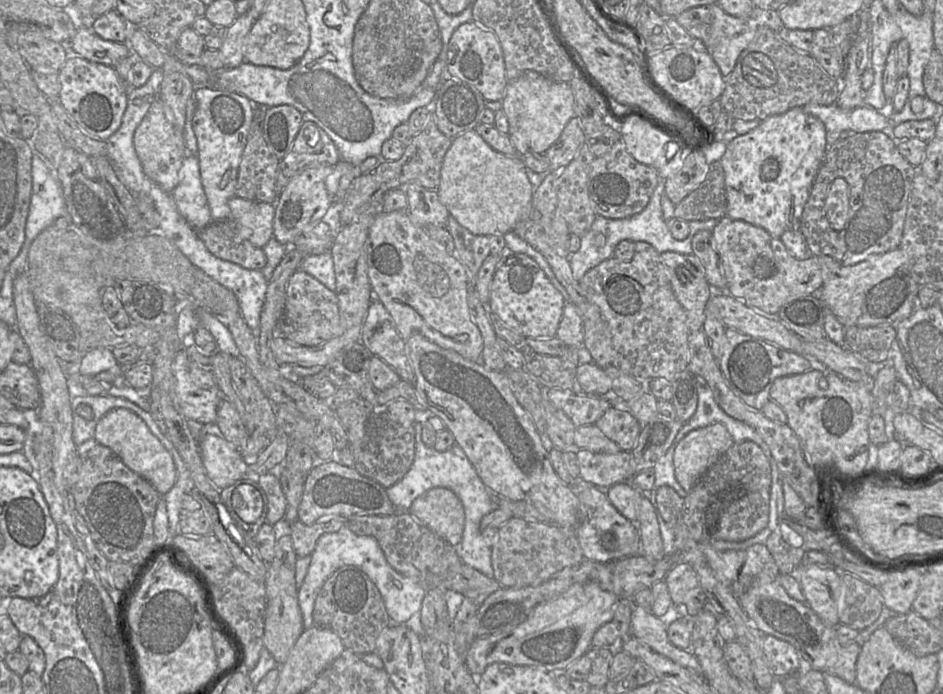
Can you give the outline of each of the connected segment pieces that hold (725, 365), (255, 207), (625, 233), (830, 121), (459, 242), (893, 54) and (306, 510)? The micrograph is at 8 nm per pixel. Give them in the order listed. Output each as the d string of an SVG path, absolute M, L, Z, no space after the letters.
M726 327L726 344L718 359L721 373L729 388L749 407L762 412L763 406L770 399L772 383L779 377L807 372L811 369L825 371L827 368L817 360L805 355L785 350L774 344L756 339Z
M233 197L229 200L230 218L248 229L250 242L262 248L273 237L275 209L272 204Z
M660 179L655 188L649 203L638 214L628 218L611 219L596 215L590 229L580 236L580 248L569 256L569 264L575 279L580 280L590 269L599 265L601 262L613 256L615 247L623 240L632 242L647 242L652 245L659 253L676 252L680 254L692 254L691 238L700 230L707 230L712 232L718 219L708 219L704 221L690 221L690 236L685 240L675 239L670 230L668 222L663 218L661 208L661 198L664 195L665 180Z
M809 103L802 109L823 122L828 146L837 142L844 130L882 131L888 124L888 118L870 106L842 109L836 103L828 106Z
M451 216L445 227L454 241L452 256L465 267L469 284L476 286L479 269L490 255L490 238L472 234Z
M906 40L894 43L889 51L883 73L883 91L886 99L892 102L900 78L907 76L909 48Z
M333 460L318 461L305 477L298 521L311 525L323 516L388 516L394 513L399 512L388 498L386 489L376 481L362 476L354 467L347 467Z

